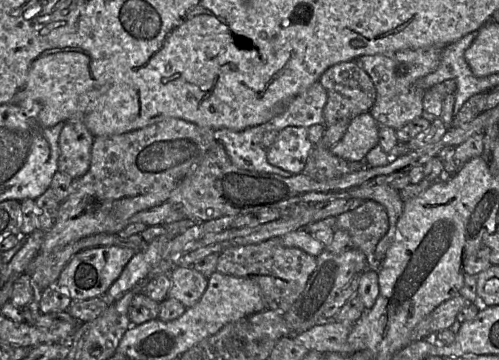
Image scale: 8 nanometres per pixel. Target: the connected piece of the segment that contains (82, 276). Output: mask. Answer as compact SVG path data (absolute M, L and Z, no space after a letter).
M119 246L84 249L76 253L66 264L57 279L56 287L66 292L72 301L104 296L134 255L135 252L132 249Z

